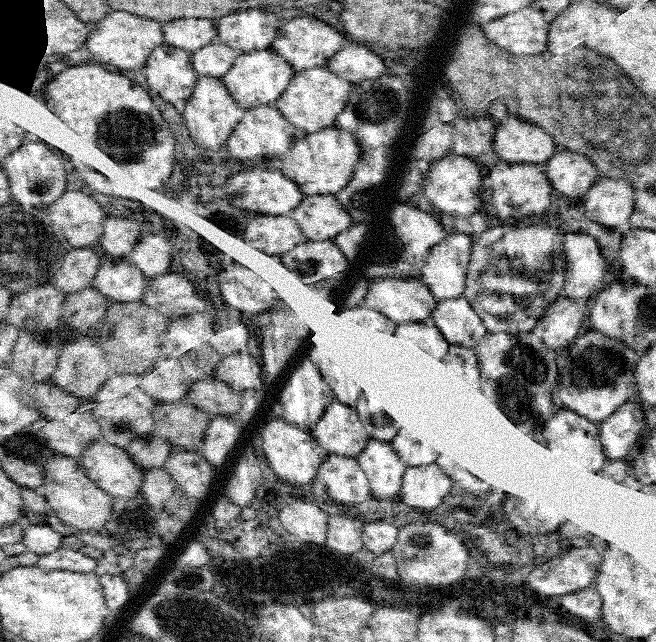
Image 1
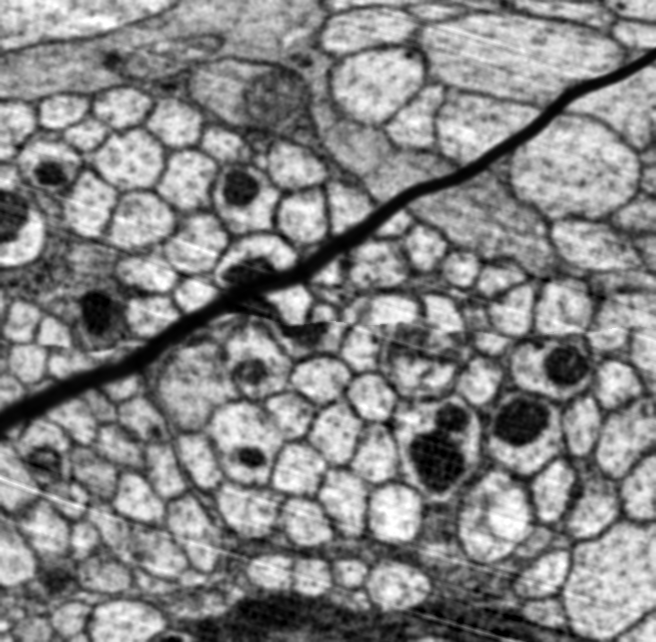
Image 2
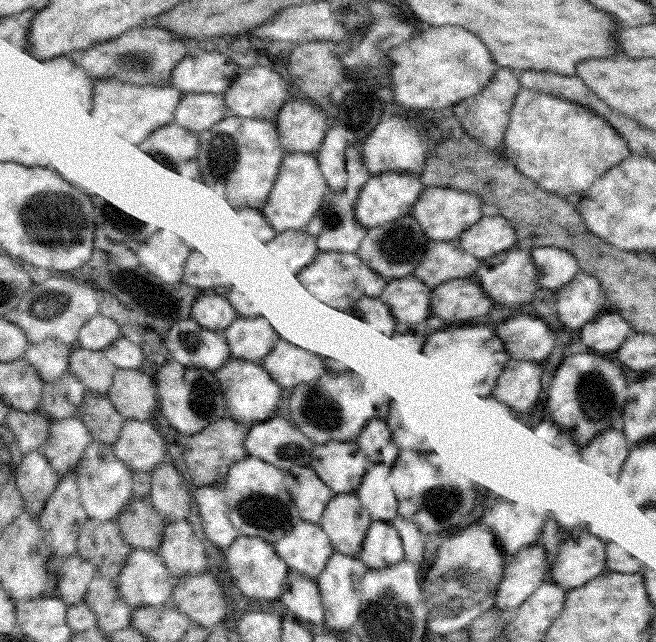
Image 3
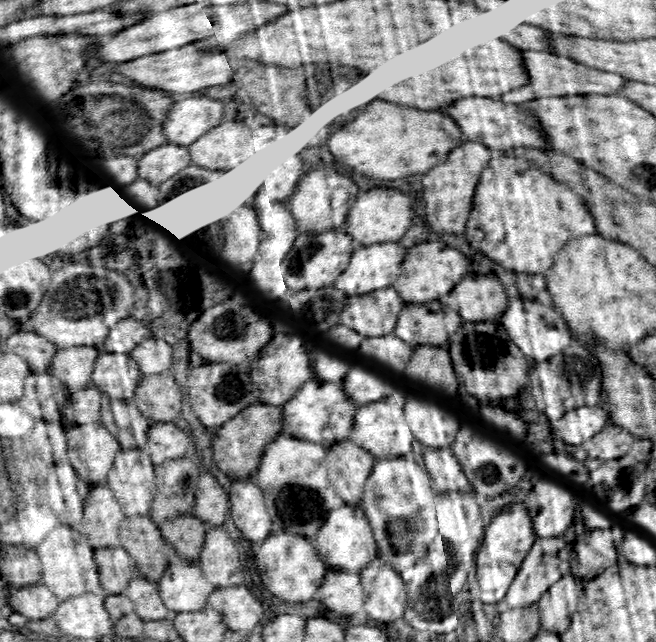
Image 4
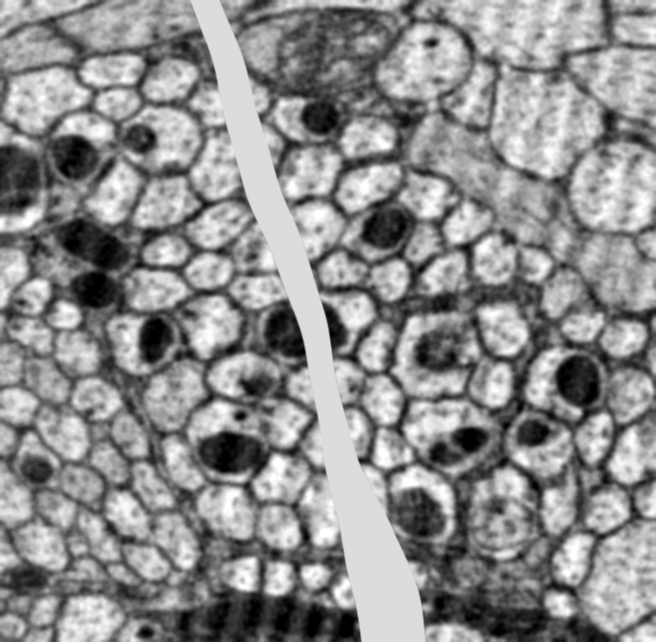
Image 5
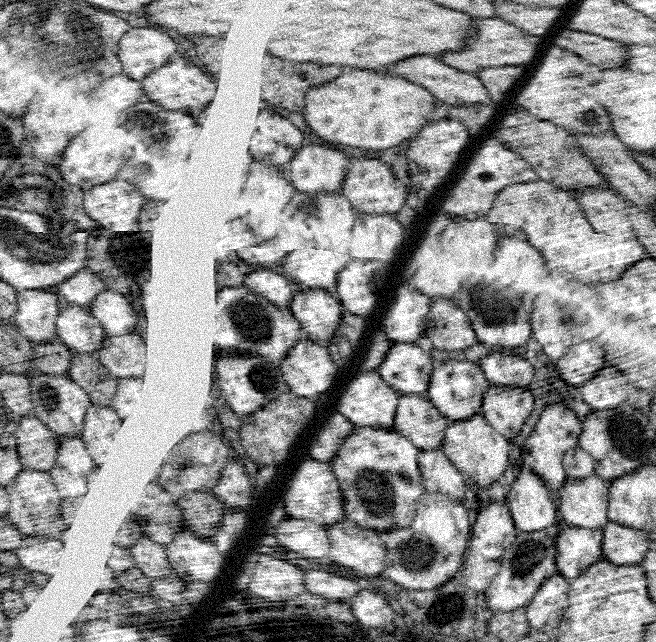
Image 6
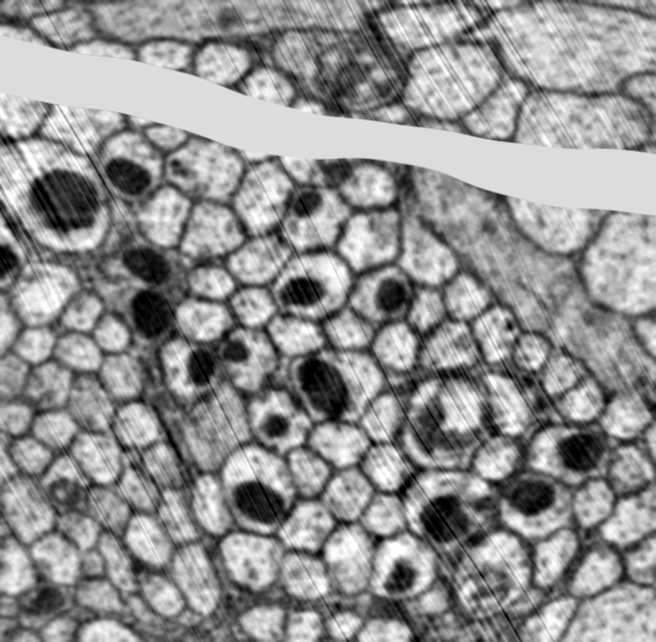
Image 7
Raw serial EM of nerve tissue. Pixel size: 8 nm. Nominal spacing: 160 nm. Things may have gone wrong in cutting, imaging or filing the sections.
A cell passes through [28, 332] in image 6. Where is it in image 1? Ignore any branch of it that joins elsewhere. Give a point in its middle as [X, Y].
[79, 267]

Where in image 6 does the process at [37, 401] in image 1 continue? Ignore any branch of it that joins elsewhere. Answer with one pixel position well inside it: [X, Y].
[38, 443]

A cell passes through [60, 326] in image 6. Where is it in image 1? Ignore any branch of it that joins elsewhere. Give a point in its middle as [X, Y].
[119, 279]

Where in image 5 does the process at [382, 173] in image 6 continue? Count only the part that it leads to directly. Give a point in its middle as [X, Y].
[364, 137]

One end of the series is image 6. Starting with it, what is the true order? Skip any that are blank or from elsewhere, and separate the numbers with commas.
6, 4, 3, 5, 7, 2, 1

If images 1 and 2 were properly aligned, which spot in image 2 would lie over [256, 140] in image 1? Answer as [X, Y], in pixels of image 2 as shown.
[128, 210]

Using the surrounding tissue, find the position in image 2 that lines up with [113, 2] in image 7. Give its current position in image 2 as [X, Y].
[15, 60]

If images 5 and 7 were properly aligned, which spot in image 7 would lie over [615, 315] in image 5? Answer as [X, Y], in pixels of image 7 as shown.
[611, 407]

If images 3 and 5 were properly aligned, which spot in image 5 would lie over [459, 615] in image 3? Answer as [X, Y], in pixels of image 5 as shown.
[508, 551]

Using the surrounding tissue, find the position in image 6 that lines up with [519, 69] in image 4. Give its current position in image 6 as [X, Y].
[505, 41]

